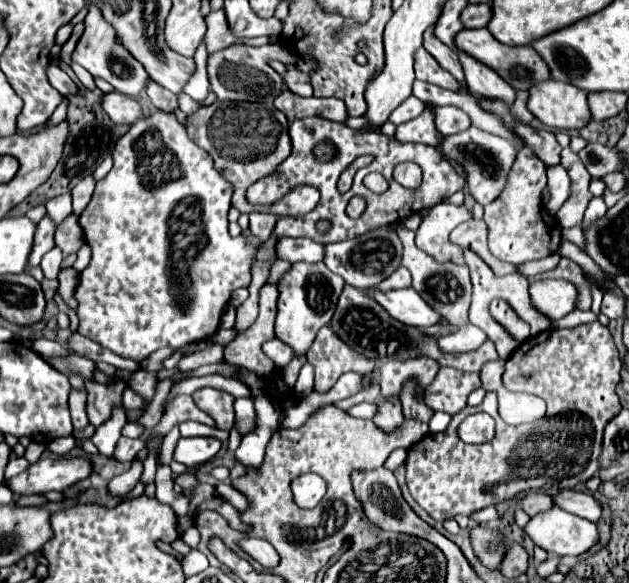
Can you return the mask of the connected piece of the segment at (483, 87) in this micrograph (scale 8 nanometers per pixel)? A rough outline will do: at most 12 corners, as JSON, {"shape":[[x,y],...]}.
{"shape":[[459,50],[471,94],[513,106],[517,92]]}

